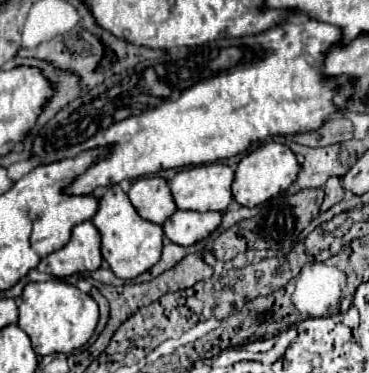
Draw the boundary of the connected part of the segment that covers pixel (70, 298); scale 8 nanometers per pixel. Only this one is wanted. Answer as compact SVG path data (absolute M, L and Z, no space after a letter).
M49 279L45 283L27 283L19 299L17 325L29 335L33 351L37 355L71 353L83 347L93 335L97 319L99 319L99 309L93 297L81 293L75 285L69 285L61 279Z

